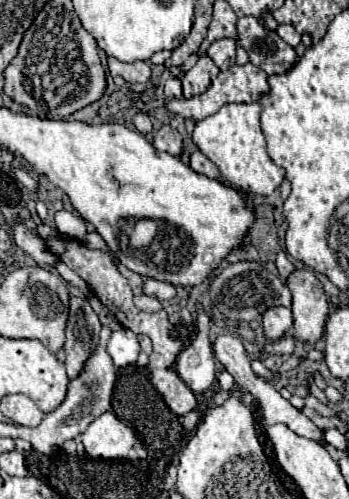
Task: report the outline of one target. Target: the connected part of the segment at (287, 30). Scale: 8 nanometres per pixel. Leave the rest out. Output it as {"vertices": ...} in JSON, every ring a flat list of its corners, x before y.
{"vertices":[[280,24,276,32,278,32,278,36,280,36,286,44,290,44,292,48,296,48,296,46,300,44,300,34,294,30,292,24]]}

